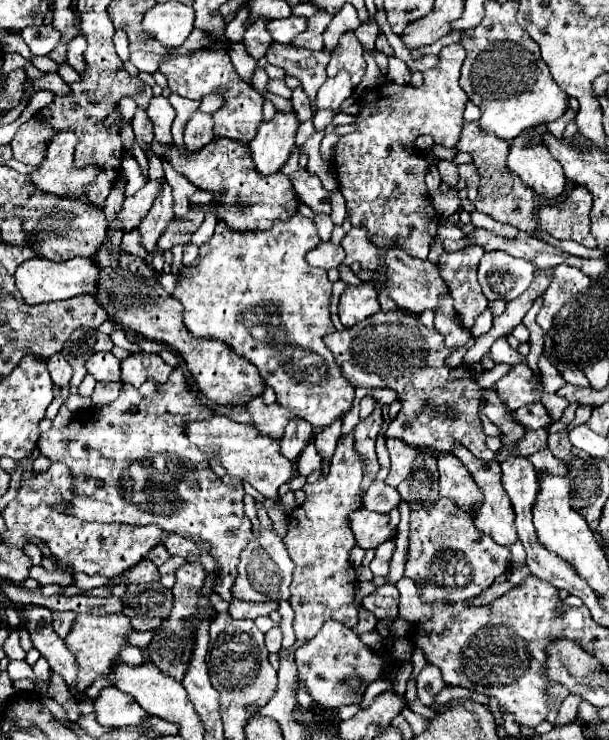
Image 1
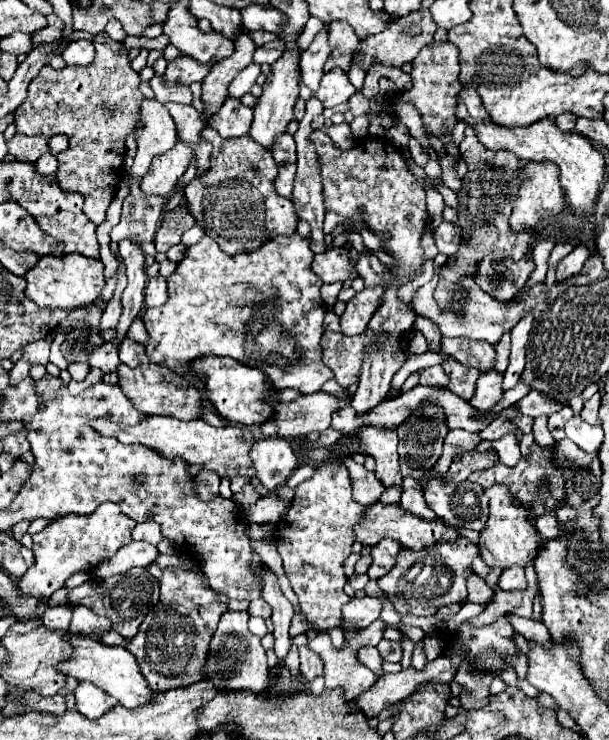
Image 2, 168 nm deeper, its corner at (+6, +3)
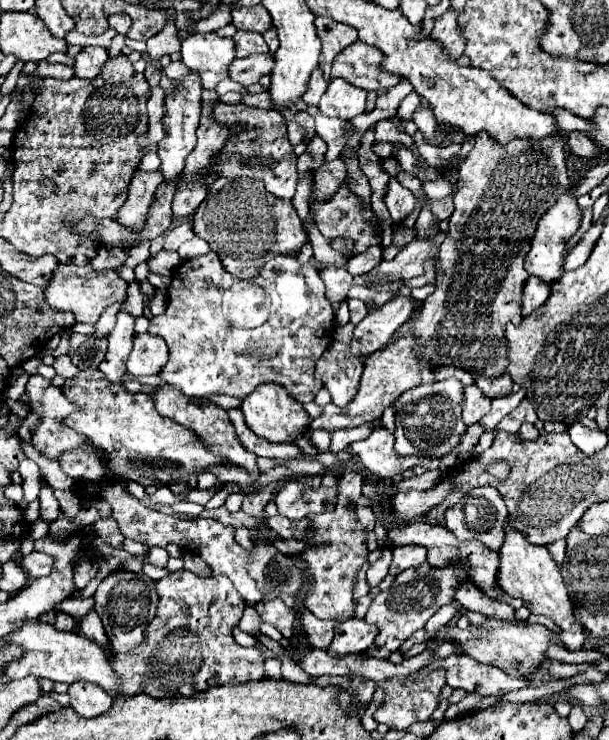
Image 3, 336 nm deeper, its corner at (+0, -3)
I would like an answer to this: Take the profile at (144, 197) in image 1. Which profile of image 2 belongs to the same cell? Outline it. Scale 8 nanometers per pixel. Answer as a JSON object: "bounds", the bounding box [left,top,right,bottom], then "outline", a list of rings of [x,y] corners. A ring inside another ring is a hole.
{"bounds":[141,139,193,197],"outline":[[[177,139],[169,151],[153,157],[151,167],[145,173],[143,183],[141,183],[143,193],[167,197],[173,191],[179,177],[189,167],[191,157],[193,157],[191,147],[181,139]]]}

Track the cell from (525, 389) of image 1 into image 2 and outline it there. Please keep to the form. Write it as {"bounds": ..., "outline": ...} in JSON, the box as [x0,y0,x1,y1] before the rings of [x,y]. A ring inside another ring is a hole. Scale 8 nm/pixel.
{"bounds":[467,371,503,411],"outline":[[[489,371],[489,373],[481,375],[477,379],[475,393],[473,393],[473,397],[467,403],[471,407],[475,407],[477,411],[491,409],[501,399],[501,395],[503,395],[501,383],[503,383],[503,375],[499,375],[497,371]]]}

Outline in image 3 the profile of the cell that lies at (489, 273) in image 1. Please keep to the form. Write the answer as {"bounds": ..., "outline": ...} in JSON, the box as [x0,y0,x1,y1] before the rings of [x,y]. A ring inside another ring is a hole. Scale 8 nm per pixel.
{"bounds":[521,275,549,315],"outline":[[[533,275],[523,285],[523,299],[521,299],[521,311],[523,315],[531,315],[537,307],[541,307],[549,297],[549,287],[541,279],[535,279]]]}

